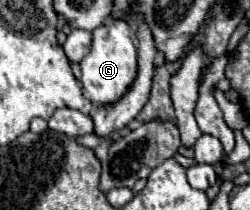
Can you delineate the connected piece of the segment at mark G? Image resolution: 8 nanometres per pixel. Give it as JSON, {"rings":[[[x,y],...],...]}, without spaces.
{"rings":[[[111,19],[93,29],[93,45],[89,55],[81,61],[81,73],[83,95],[97,107],[117,101],[129,89],[137,75],[137,47],[133,31],[125,19]]]}

